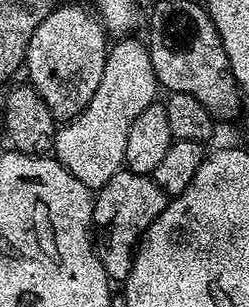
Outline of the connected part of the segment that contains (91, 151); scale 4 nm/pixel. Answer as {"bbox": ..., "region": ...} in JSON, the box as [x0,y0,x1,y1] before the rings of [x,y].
{"bbox":[52,37,159,189],"region":[[[129,37],[118,38],[121,40],[108,48],[103,78],[99,80],[99,89],[95,89],[95,97],[87,101],[87,109],[79,117],[62,122],[53,139],[52,154],[57,162],[90,189],[107,185],[115,173],[123,170],[131,121],[158,98],[159,84],[155,69],[151,69],[148,46],[142,40],[140,43],[125,38]]]}

